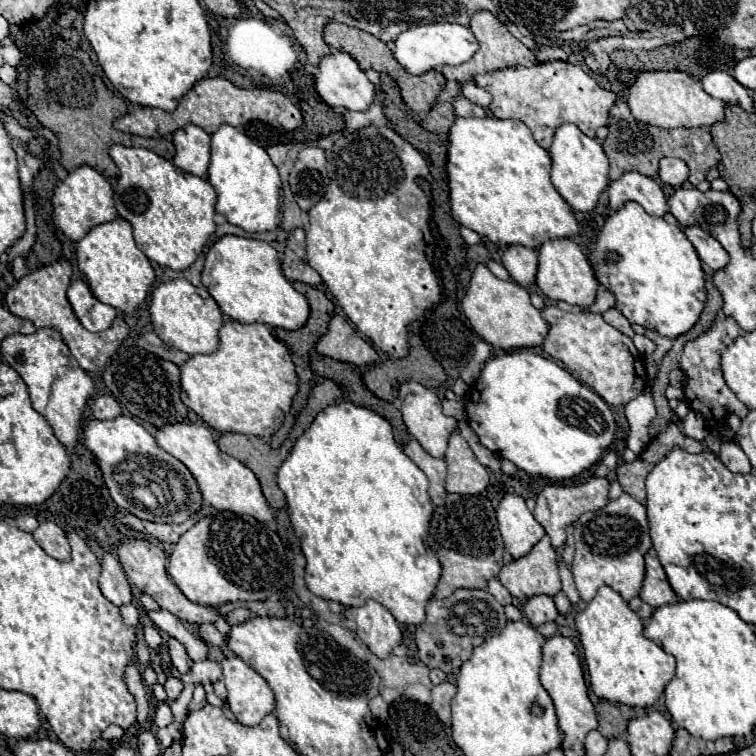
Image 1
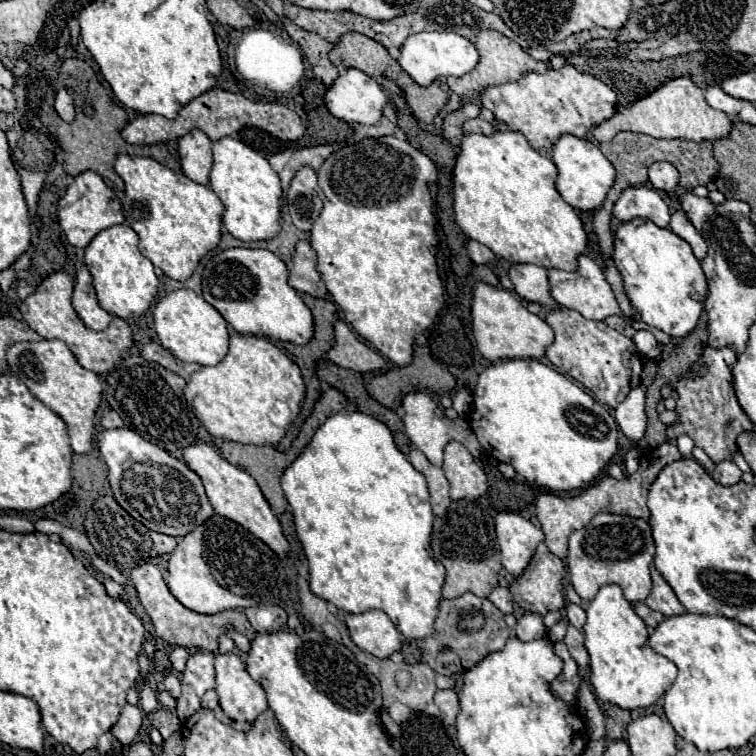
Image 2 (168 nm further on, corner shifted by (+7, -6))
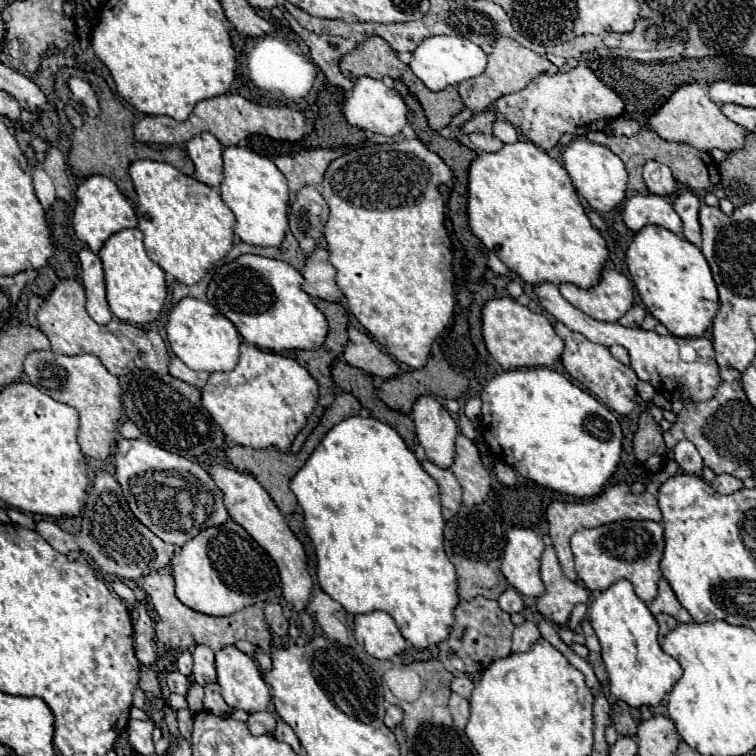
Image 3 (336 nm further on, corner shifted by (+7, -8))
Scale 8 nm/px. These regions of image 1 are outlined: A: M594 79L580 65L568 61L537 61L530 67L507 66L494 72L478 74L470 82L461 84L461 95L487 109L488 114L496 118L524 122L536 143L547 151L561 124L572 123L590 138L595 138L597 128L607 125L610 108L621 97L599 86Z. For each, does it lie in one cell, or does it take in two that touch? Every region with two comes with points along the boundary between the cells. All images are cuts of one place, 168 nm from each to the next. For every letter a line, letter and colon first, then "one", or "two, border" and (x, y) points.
A: two, border (473, 80), (490, 95), (491, 99), (487, 108)

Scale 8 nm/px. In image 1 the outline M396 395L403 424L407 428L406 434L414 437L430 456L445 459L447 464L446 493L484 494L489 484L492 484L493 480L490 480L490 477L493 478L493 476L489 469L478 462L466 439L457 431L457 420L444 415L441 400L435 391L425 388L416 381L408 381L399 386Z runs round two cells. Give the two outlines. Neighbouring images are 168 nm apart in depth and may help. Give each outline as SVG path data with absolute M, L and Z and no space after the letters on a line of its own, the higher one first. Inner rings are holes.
M408 381L399 386L396 395L403 424L407 428L406 434L414 437L430 456L445 459L449 436L452 432L457 431L457 420L444 415L441 400L435 391L425 388L416 381Z
M460 432L450 434L445 453L447 476L445 478L446 493L462 495L484 494L493 478L489 469L478 462L466 439Z

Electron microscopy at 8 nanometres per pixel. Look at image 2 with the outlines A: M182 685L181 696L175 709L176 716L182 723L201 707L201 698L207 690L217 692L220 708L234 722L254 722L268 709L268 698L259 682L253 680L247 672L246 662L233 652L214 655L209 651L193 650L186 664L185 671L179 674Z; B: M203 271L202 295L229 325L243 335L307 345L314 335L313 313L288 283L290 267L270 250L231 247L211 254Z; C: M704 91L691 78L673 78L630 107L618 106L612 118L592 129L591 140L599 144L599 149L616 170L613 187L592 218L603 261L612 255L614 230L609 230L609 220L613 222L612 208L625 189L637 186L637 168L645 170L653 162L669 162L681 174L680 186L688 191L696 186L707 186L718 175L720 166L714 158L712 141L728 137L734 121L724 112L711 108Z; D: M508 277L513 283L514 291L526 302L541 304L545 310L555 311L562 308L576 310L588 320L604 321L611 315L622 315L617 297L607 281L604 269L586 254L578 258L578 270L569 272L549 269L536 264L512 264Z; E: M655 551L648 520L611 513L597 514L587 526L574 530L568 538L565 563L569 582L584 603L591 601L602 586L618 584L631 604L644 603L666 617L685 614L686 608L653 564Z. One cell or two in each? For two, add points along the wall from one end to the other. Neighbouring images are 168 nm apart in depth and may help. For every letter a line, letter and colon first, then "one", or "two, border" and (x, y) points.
A: two, border (216, 655), (213, 663), (215, 671), (214, 688)
B: one
C: two, border (711, 141), (664, 139), (646, 133), (622, 130), (608, 141), (599, 144)
D: two, border (548, 271), (547, 276), (551, 296), (562, 307)
E: two, border (652, 563), (649, 567), (651, 588), (644, 599), (644, 603)

